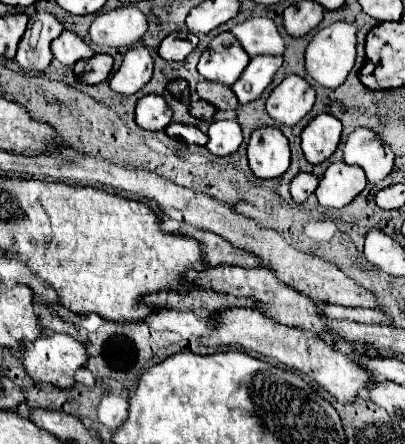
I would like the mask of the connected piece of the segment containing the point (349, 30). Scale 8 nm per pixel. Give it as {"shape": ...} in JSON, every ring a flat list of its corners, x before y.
{"shape":[[345,20,329,24,327,28,319,30,311,38,311,42,305,50,307,74,325,88,337,88,339,84,345,82,347,74,351,72,351,68,355,64,355,46,357,46,357,28,355,28,355,24,345,22]]}

